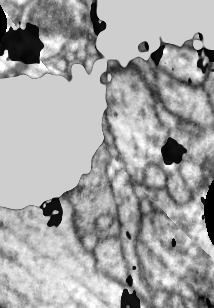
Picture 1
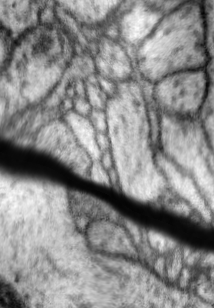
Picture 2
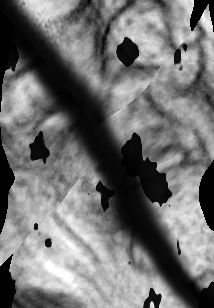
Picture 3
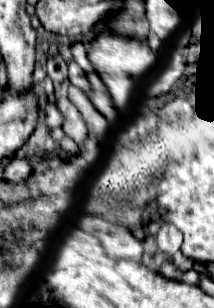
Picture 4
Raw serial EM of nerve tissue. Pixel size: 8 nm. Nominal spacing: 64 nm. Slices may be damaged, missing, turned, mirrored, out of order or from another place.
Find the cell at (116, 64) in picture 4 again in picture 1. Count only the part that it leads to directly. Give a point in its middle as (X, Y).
(139, 138)

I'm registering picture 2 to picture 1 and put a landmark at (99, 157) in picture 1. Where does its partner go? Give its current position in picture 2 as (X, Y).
(81, 160)

